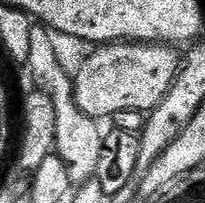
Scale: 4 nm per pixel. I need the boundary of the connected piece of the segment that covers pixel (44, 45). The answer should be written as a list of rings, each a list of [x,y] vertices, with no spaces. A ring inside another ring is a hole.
[[[34,22],[30,28],[30,58],[27,67],[31,70],[35,84],[41,91],[49,93],[56,108],[56,140],[55,153],[60,156],[66,164],[67,173],[73,185],[79,186],[95,177],[98,166],[99,154],[101,153],[101,142],[103,131],[101,125],[76,106],[73,97],[73,79],[66,72],[60,62],[53,35],[47,25]]]

